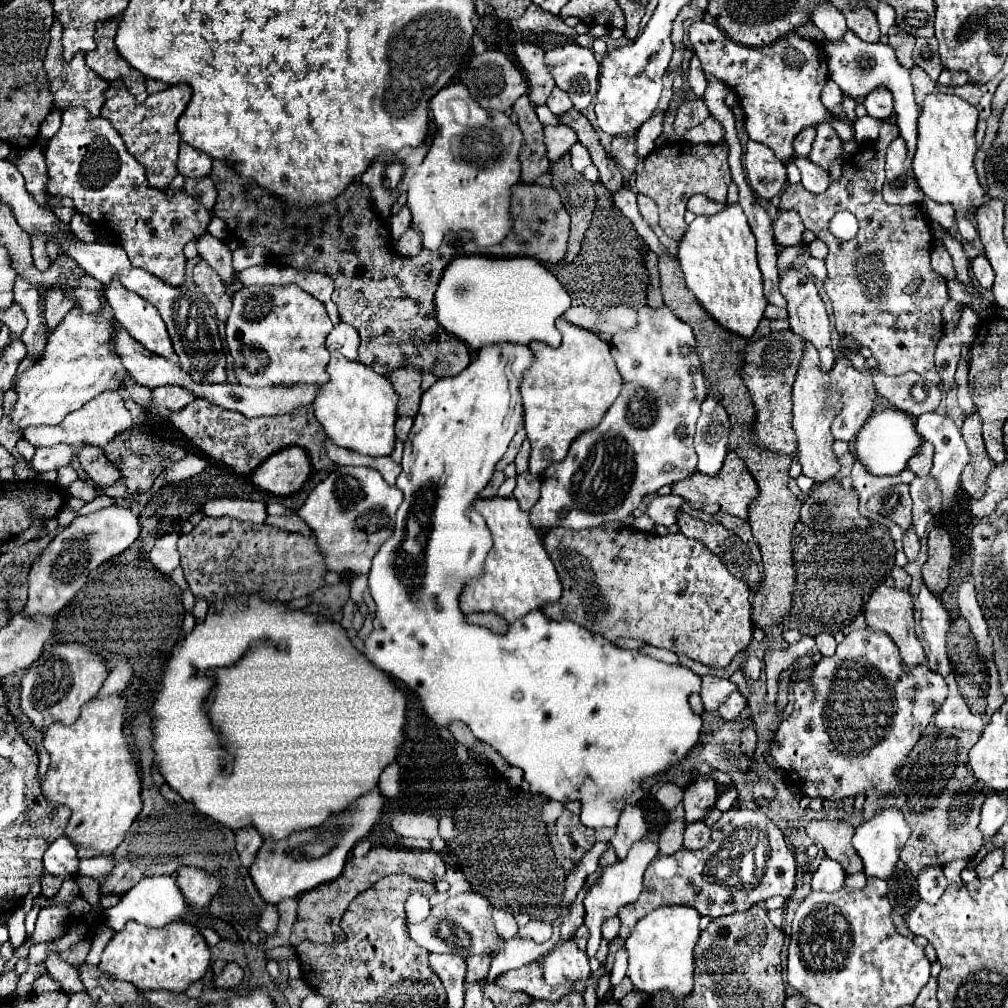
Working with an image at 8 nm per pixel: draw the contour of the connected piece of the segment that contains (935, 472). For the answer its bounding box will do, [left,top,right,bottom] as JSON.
[917,411,971,511]

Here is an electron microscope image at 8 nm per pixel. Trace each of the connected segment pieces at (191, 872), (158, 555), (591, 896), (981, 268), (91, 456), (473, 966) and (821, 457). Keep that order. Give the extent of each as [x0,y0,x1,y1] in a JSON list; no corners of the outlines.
[[175,867,217,907],[151,533,179,573],[585,837,657,957],[971,255,995,289],[79,445,121,489],[467,955,491,983],[793,345,841,483]]

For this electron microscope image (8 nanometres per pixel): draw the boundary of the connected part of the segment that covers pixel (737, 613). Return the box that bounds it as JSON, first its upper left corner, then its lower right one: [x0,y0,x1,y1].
[543,527,753,667]

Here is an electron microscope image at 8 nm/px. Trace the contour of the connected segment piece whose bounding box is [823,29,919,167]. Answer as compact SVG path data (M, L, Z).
M849 29L839 41L825 39L823 43L825 43L827 63L829 63L829 79L833 79L841 87L841 91L845 91L849 97L863 99L865 95L871 93L871 89L875 89L879 85L889 87L889 91L893 93L893 107L895 107L895 113L897 113L897 127L901 131L901 137L907 141L907 149L909 149L907 167L911 167L911 157L913 157L913 149L915 149L915 143L917 143L919 109L917 109L915 99L913 99L913 85L911 85L909 71L897 63L895 51L889 49L887 45L883 45L883 43L861 41Z

